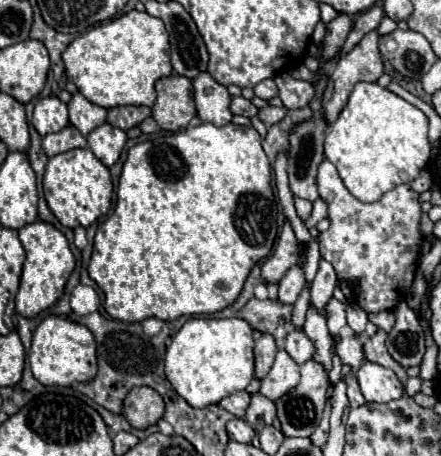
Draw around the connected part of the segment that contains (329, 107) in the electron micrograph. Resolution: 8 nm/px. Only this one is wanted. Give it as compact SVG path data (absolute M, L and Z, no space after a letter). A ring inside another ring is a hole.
M370 31L362 37L362 41L348 53L348 55L342 55L338 59L338 63L334 65L332 73L330 73L330 79L328 79L328 85L326 85L326 91L324 91L324 97L322 97L322 105L324 105L324 113L326 113L326 121L328 123L334 123L340 115L340 111L344 109L346 101L348 101L348 95L350 91L354 89L356 83L360 81L378 81L378 77L384 73L384 65L382 65L382 55L378 51L378 31Z

